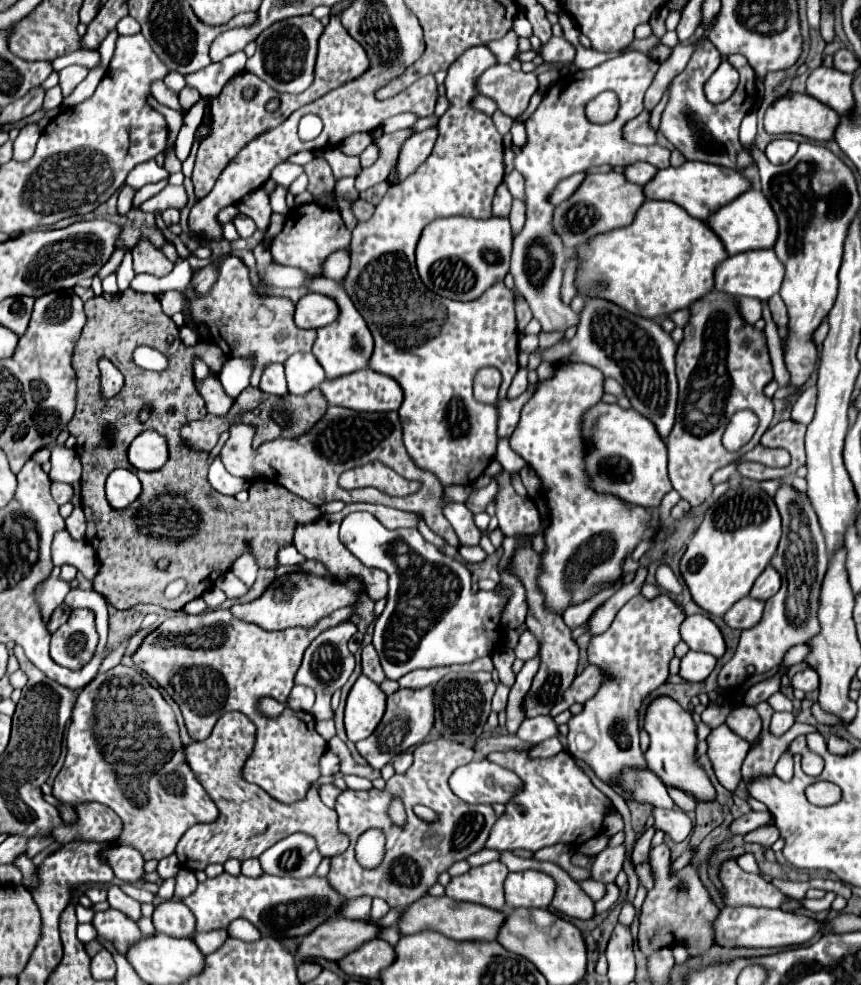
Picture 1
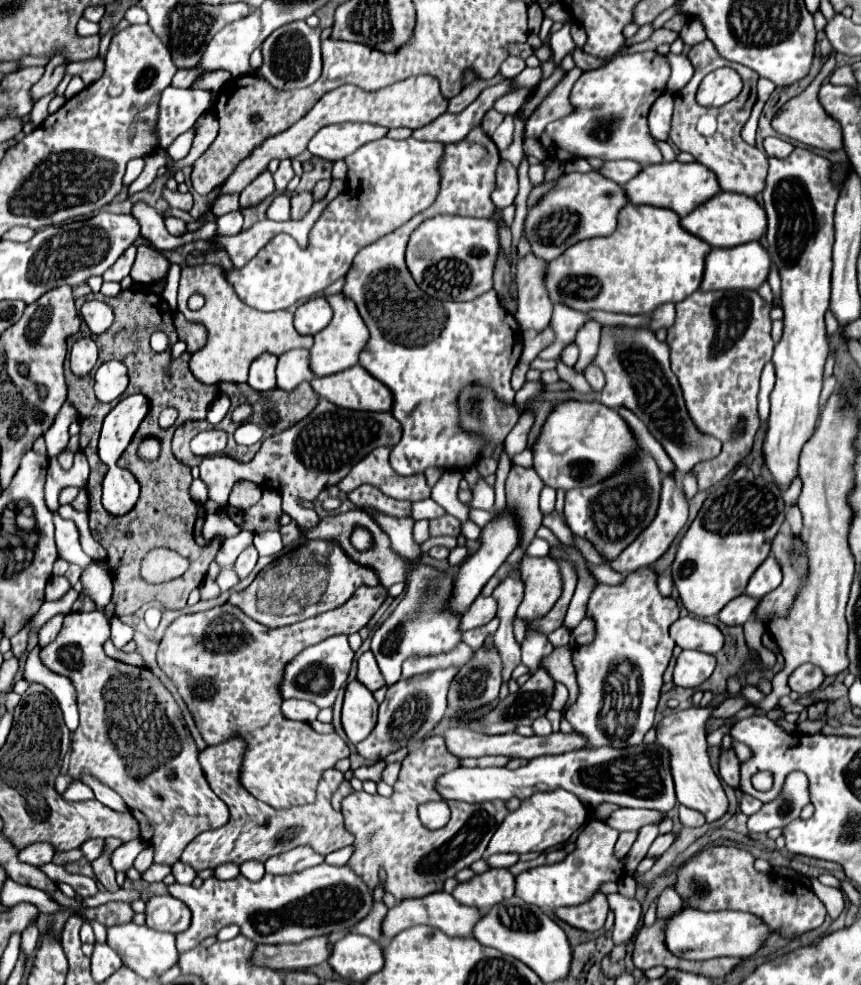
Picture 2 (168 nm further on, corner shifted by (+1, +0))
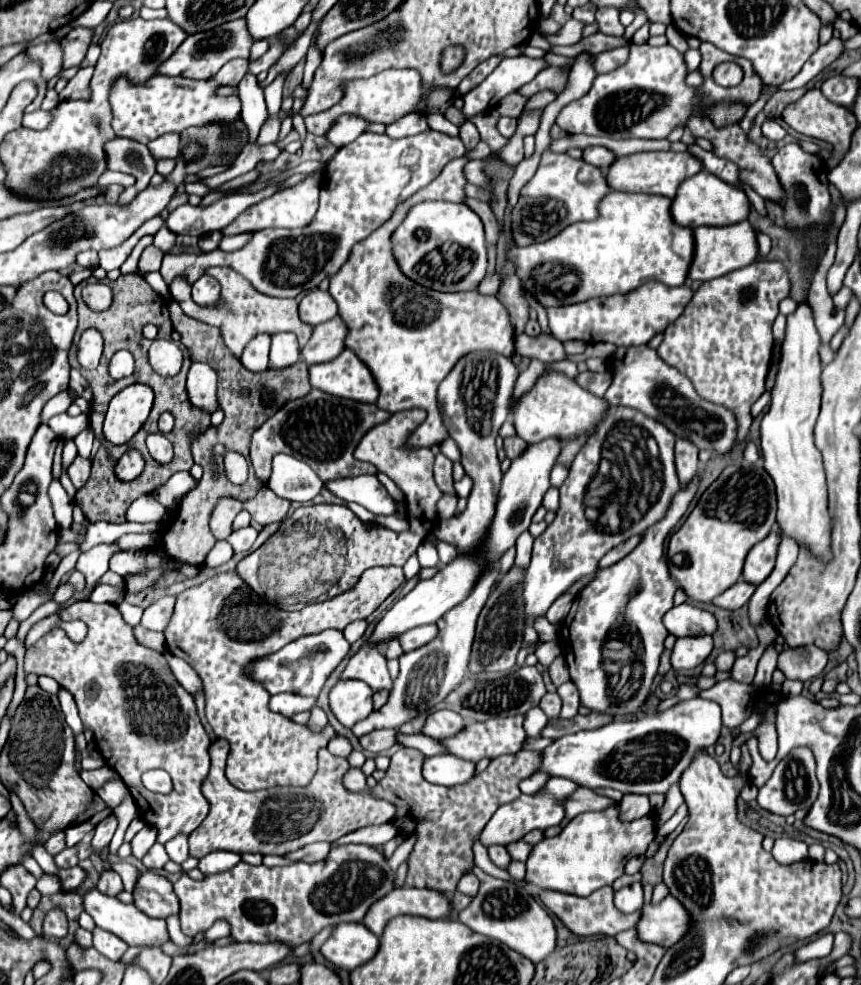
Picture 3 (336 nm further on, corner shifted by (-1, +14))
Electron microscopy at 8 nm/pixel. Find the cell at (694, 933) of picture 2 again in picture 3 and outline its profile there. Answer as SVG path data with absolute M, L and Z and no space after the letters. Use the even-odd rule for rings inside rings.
M666 896L658 904L644 904L642 916L636 926L638 940L646 944L658 944L664 948L674 946L690 926L690 916L686 908L674 900L674 896Z

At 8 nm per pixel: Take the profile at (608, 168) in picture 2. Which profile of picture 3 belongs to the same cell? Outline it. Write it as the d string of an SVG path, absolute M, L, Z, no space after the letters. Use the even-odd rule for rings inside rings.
M588 146L582 150L582 160L604 170L606 166L610 166L614 162L614 154L604 146Z

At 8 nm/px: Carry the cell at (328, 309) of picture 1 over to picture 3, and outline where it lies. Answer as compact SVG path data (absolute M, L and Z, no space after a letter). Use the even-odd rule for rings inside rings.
M312 290L300 300L300 320L316 326L320 322L326 322L338 314L338 306L334 298L328 292L322 290Z

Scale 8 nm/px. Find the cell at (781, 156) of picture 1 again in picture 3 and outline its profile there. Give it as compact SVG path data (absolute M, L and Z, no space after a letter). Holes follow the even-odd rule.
M764 122L762 124L762 134L768 138L768 140L782 140L786 136L786 130L778 124L778 122Z

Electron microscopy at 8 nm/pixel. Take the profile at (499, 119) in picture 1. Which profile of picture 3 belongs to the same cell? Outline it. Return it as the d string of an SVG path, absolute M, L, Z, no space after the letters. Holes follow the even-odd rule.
M512 92L512 94L508 94L506 98L500 100L498 110L500 110L502 116L516 116L518 118L522 114L526 102L528 102L528 96L520 96L518 92Z

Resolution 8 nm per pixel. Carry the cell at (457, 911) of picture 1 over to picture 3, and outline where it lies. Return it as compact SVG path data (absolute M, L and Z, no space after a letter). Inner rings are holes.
M396 888L386 898L374 902L364 916L364 926L380 936L384 926L400 916L424 916L424 918L446 918L450 914L450 900L434 890L414 890L414 888Z

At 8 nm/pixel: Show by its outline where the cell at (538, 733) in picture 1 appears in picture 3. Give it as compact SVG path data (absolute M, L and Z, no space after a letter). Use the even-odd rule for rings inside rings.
M546 692L542 702L540 702L540 708L544 710L544 714L548 718L558 718L560 716L560 706L562 706L562 700L560 700L558 692Z

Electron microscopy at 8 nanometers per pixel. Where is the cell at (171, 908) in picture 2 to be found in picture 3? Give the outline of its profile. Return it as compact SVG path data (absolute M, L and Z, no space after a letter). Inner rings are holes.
M142 872L134 886L134 904L150 918L166 918L180 912L178 896L172 890L172 884L154 872Z

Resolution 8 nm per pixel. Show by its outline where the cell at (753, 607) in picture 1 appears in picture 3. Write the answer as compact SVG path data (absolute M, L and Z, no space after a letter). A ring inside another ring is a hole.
M738 580L726 592L722 592L720 596L716 596L712 600L712 604L714 606L720 606L720 608L726 608L726 610L738 610L740 606L744 606L752 598L754 590L756 590L754 584L748 584L744 580Z

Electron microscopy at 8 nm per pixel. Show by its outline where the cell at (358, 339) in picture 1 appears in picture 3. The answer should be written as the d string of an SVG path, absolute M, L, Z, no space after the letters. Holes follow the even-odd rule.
M340 316L314 326L312 338L302 350L304 362L312 366L312 364L334 360L346 348L344 336L346 336L346 324L342 322Z

